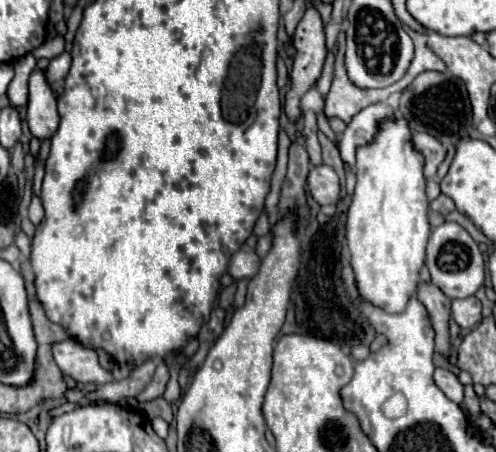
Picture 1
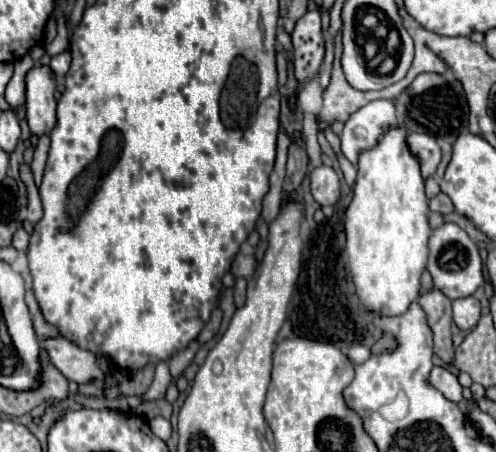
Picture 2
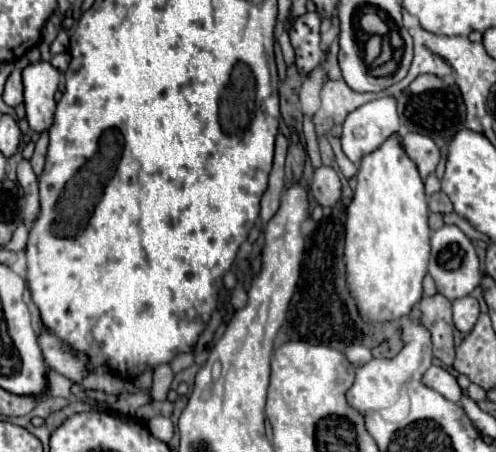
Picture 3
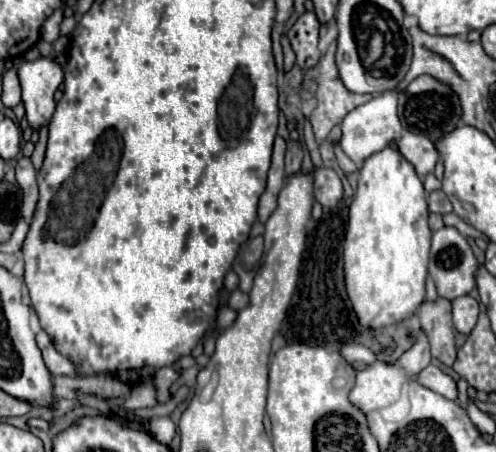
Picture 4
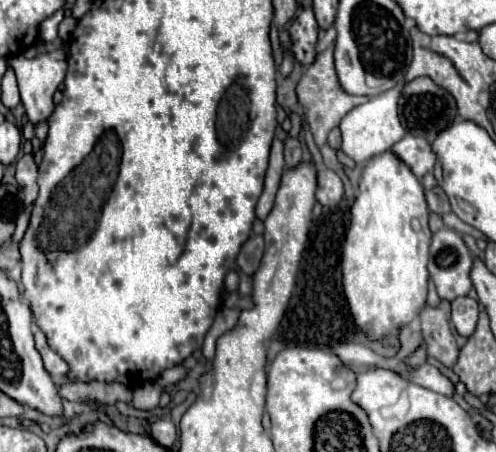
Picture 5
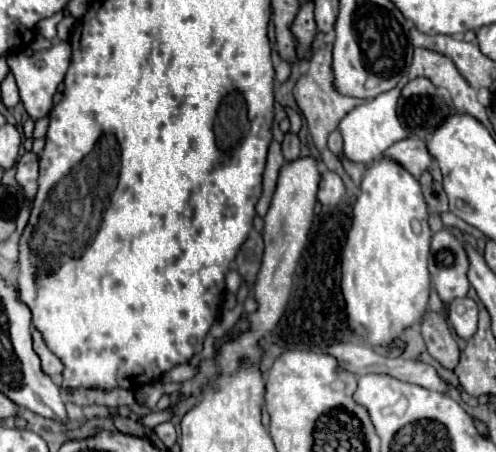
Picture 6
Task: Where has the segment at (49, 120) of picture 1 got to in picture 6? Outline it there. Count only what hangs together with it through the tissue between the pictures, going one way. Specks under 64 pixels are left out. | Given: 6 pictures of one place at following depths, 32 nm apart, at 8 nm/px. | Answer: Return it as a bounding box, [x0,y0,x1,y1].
[8,40,72,120]

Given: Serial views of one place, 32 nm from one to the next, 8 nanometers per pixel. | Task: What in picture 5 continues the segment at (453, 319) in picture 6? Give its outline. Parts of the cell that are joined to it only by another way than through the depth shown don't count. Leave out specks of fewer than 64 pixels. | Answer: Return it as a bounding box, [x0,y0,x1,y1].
[452,298,478,336]

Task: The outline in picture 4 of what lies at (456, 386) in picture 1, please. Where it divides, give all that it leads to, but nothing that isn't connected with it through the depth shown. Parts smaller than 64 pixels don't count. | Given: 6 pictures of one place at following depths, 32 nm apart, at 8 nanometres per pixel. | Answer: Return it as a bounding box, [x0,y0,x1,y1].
[418,364,458,400]

